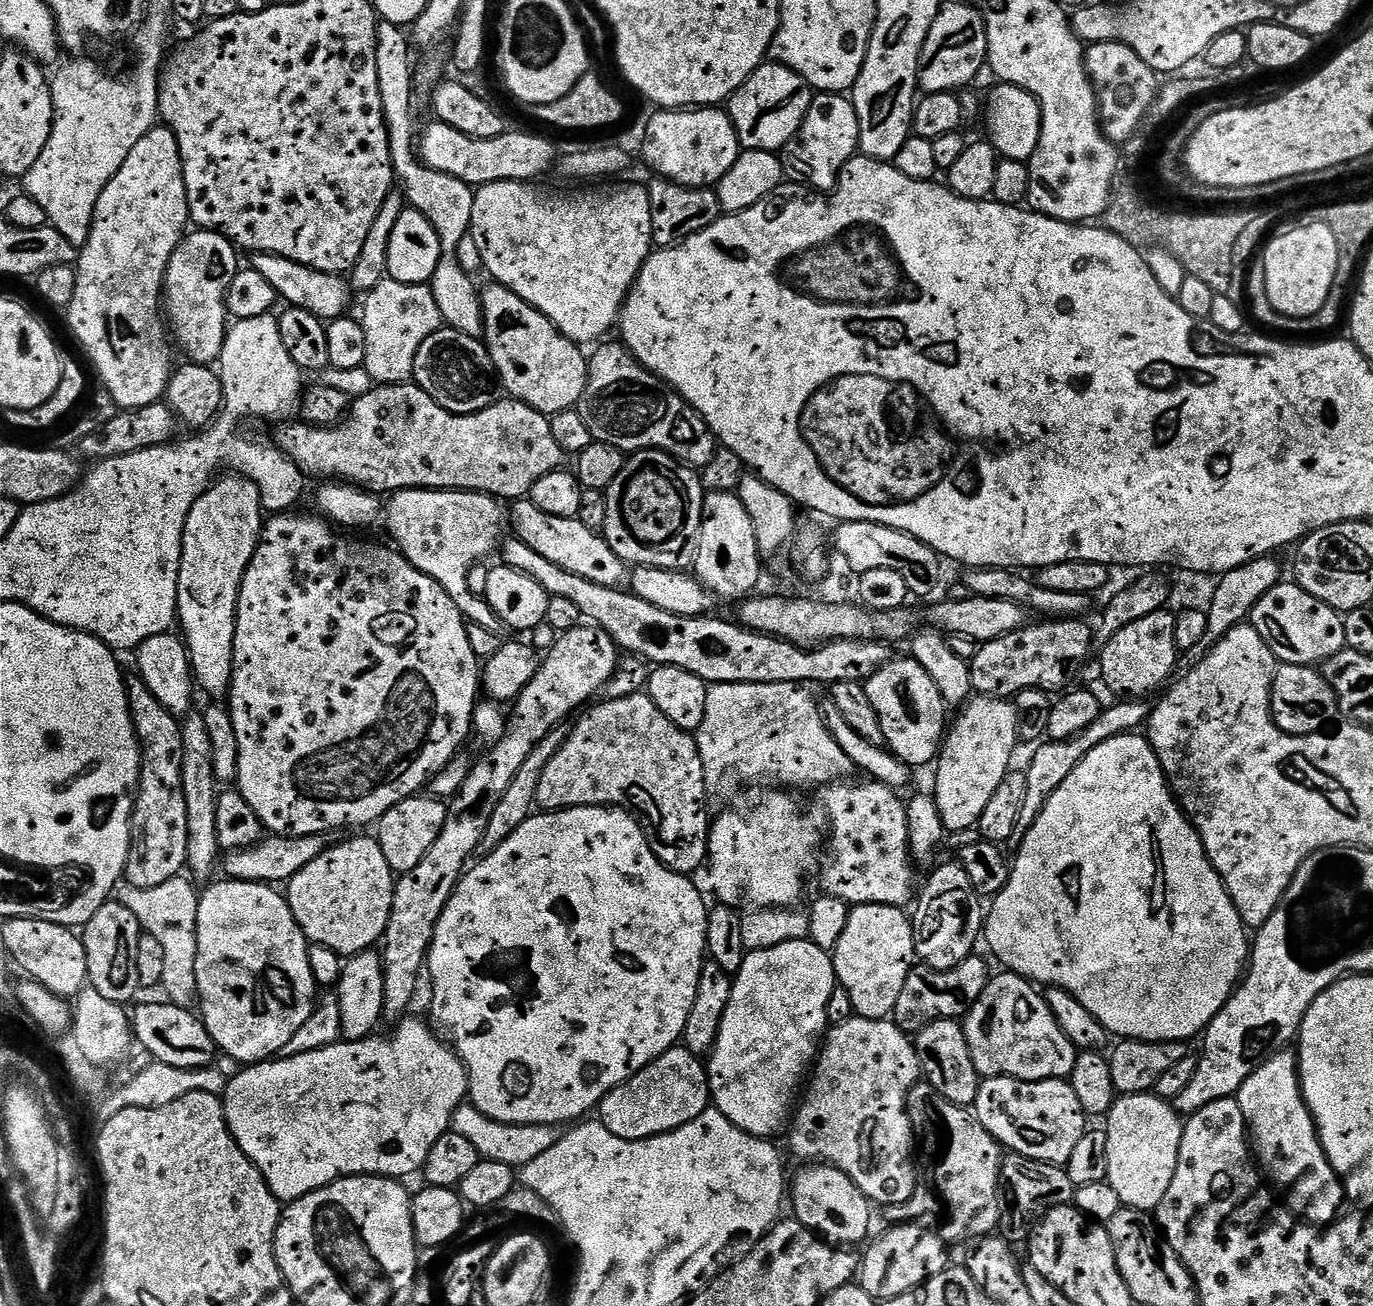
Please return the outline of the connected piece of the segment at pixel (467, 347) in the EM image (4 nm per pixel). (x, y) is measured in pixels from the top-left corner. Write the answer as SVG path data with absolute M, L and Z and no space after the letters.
M441 326L437 332L430 334L430 338L426 338L426 342L422 342L422 346L418 346L412 380L419 388L426 390L438 406L459 416L486 410L496 403L502 392L487 347L477 337L447 326Z

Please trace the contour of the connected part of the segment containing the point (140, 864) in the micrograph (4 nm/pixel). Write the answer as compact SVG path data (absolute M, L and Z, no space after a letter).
M139 678L129 679L128 705L140 739L140 787L132 809L132 852L123 879L134 887L152 888L179 877L188 862L188 818L182 786L181 721L169 714Z

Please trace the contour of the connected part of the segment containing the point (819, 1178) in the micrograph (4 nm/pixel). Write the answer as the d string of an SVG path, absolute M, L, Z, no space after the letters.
M812 1162L801 1168L804 1169L790 1180L790 1208L792 1204L791 1215L795 1220L833 1246L863 1245L869 1239L874 1211L868 1196L862 1194L859 1186L833 1164Z

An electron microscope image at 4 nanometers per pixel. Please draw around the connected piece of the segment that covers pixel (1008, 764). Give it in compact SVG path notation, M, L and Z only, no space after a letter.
M976 694L963 705L962 711L964 713L957 718L956 725L953 728L951 725L947 729L939 757L934 764L934 769L936 768L934 795L938 802L938 814L942 814L944 827L952 834L979 825L982 810L986 810L994 790L998 790L1002 778L1006 778L1006 774L1013 767L1012 751L1016 748L1020 731L1020 718L1016 715L1015 703L1007 699Z

